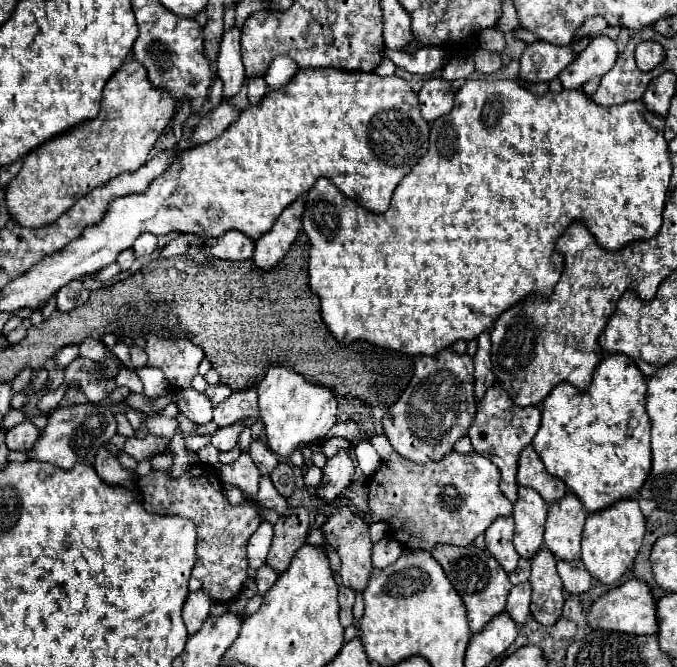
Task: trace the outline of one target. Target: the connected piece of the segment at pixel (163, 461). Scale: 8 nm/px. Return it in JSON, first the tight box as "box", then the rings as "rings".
{"box":[150,452,172,470],"rings":[[[168,452],[168,454],[158,454],[156,458],[150,460],[150,464],[152,464],[154,470],[168,470],[168,468],[172,466],[172,452]]]}

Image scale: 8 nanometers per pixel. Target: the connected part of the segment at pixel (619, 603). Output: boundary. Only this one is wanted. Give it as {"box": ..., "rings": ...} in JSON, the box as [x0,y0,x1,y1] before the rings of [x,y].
{"box":[588,580,658,634],"rings":[[[628,580],[610,592],[606,592],[588,614],[588,624],[594,630],[614,630],[614,632],[626,632],[626,634],[656,634],[658,632],[658,620],[656,620],[656,600],[644,580]]]}

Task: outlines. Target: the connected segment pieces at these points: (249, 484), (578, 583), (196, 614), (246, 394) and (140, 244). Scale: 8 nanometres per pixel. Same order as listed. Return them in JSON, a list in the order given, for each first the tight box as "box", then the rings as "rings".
[{"box":[218,454,260,498],"rings":[[[240,454],[240,458],[236,462],[232,462],[232,464],[226,464],[226,466],[220,464],[218,466],[218,476],[220,476],[222,482],[234,484],[240,490],[248,492],[252,498],[258,492],[260,474],[258,474],[258,468],[254,466],[250,454]]]},{"box":[558,560,592,594],"rings":[[[558,560],[558,574],[564,582],[564,590],[570,594],[588,592],[592,586],[592,578],[588,570],[582,566],[582,560],[576,560],[576,562]]]},{"box":[182,590,212,634],"rings":[[[204,590],[188,594],[184,610],[182,610],[188,634],[196,634],[200,630],[204,620],[210,616],[210,606],[212,606],[212,600]]]},{"box":[214,388,258,428],"rings":[[[256,388],[242,390],[242,392],[232,392],[230,398],[226,398],[218,408],[214,408],[214,424],[218,428],[236,424],[238,420],[254,416],[258,418],[258,396]]]},{"box":[134,234,158,258],"rings":[[[142,234],[142,236],[134,242],[134,254],[136,254],[136,258],[150,256],[156,248],[158,248],[158,238],[156,238],[154,234]]]}]

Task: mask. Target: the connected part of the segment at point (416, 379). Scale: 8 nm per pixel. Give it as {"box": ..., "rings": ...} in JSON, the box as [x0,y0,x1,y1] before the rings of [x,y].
{"box":[382,348,474,464],"rings":[[[446,348],[436,356],[416,358],[416,370],[410,386],[406,388],[406,394],[388,408],[382,426],[386,438],[400,456],[426,464],[450,454],[456,440],[468,434],[474,416],[474,362],[468,354],[456,354]]]}

